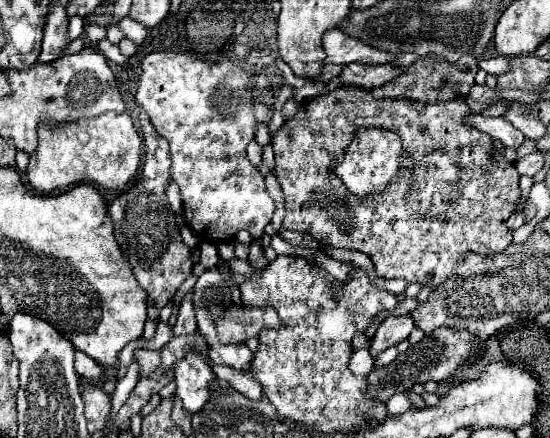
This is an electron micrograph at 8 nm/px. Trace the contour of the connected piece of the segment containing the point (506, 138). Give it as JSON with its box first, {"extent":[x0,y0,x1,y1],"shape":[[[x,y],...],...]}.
{"extent":[465,113,525,149],"shape":[[[469,113],[465,115],[465,125],[491,135],[505,147],[517,149],[525,141],[525,135],[519,129],[515,129],[509,121],[505,121],[505,117],[485,117],[481,113]]]}

